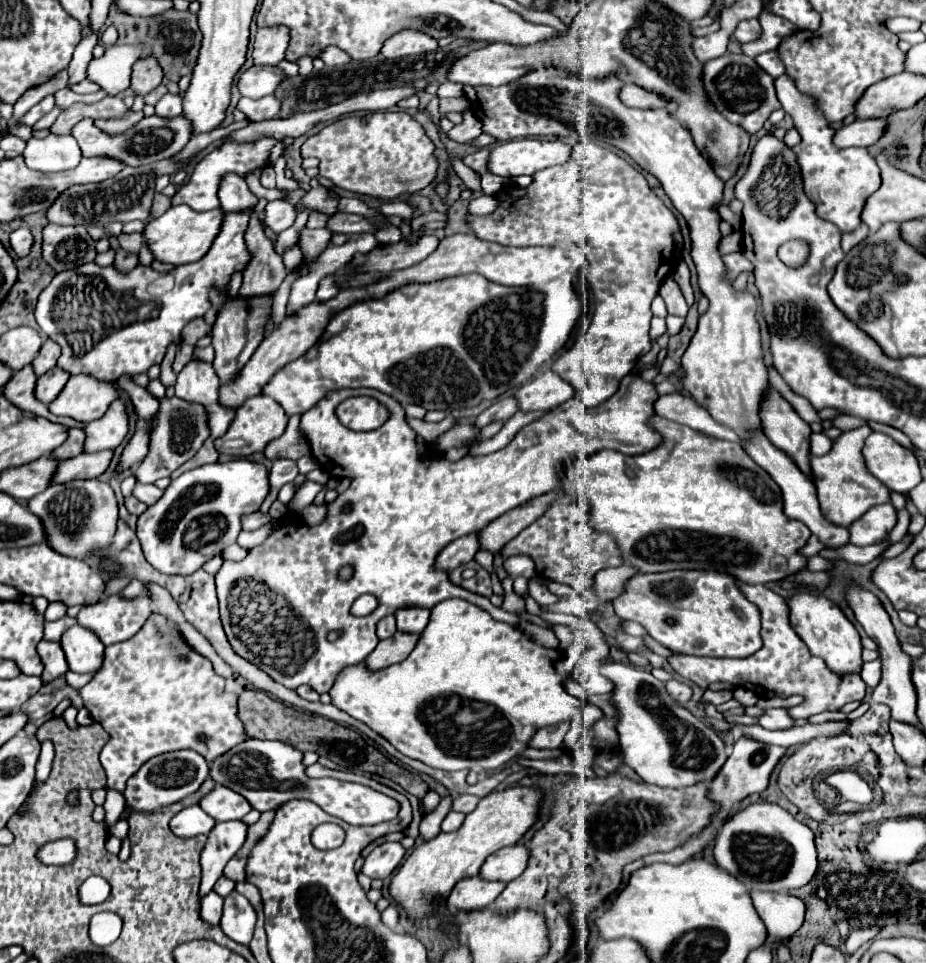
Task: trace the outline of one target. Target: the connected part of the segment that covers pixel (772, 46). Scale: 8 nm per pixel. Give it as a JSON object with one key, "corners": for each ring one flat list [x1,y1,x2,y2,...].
{"corners":[[762,12,760,14,760,26,762,26,762,34,748,42,748,44,742,44,742,54,746,56,752,56,756,58,760,52,770,52,770,50,776,50,776,46,780,44,780,40,788,34,792,34,794,30,798,30,794,24,790,24,788,20,780,18,780,16,774,16,770,12]]}

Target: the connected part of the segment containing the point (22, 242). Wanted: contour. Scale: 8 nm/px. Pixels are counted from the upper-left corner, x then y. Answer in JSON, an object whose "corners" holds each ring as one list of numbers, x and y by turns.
{"corners":[[24,226,24,228,18,228,10,234,10,246,12,250,16,252,16,256,26,256,30,252,30,246,32,246,32,234,30,230]]}

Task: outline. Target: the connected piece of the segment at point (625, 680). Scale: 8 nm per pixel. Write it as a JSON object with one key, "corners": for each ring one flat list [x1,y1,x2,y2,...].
{"corners":[[608,662,600,668,600,672,614,682,614,696,612,702,618,710,618,734,620,734,620,750,624,754,624,762,646,782,646,784,656,784,662,788,684,788,692,786,698,782,710,782,716,778,716,772,726,762,726,750,720,734,716,734,712,728,708,728,702,720,692,716,686,708,678,706,666,692,664,682,656,680,650,672,628,666,628,664,618,664,618,662]]}

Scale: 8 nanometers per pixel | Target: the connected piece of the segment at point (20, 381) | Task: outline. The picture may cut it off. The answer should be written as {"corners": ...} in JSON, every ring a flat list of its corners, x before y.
{"corners":[[26,366,18,372,12,374,12,380,8,380,8,384,4,384,4,396,16,404,20,410,26,410,26,412,32,412,36,416,44,416,53,423,60,423,70,428,76,426,77,428,84,428,86,424,78,422,72,418,55,416,48,412,48,406,40,404,36,398,34,398,34,384,36,384,36,376,34,376,34,370,32,366]]}

